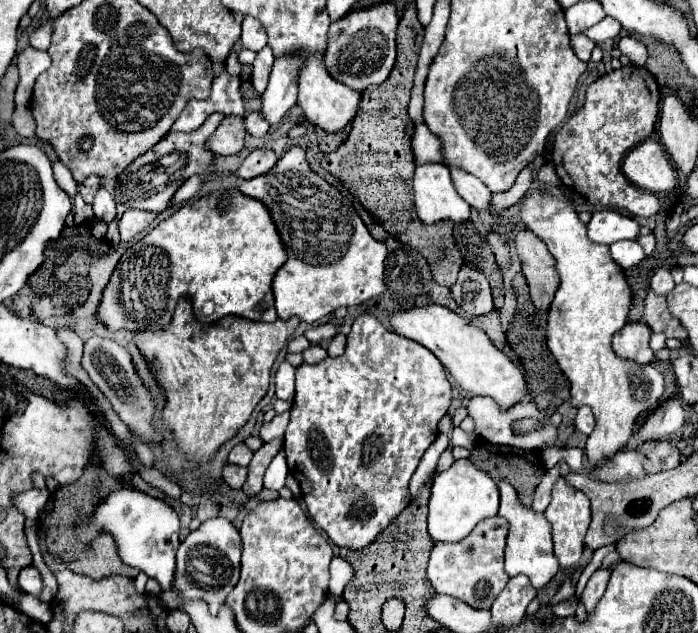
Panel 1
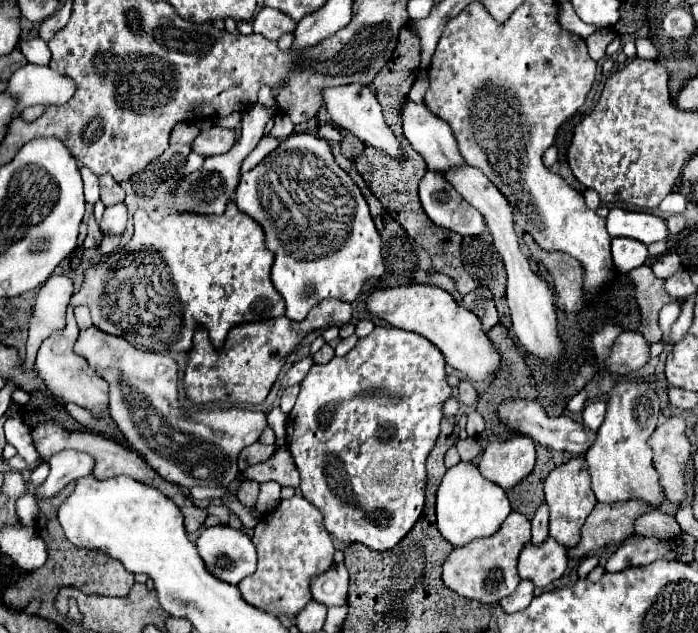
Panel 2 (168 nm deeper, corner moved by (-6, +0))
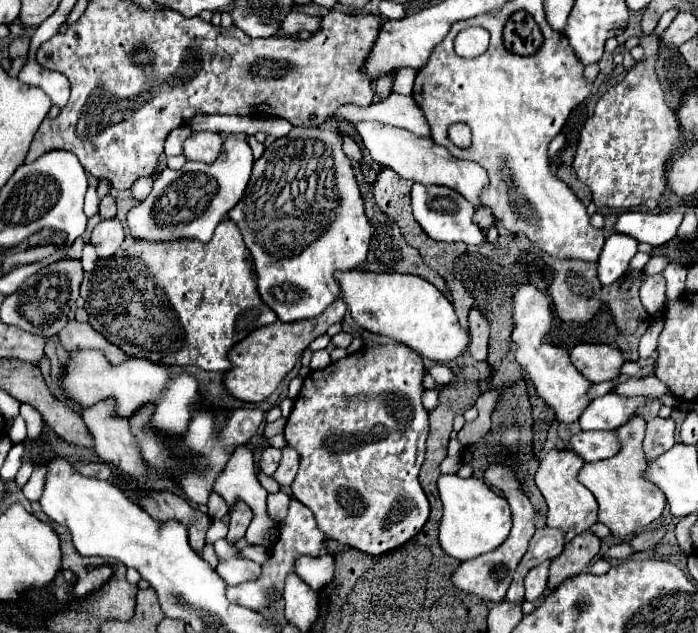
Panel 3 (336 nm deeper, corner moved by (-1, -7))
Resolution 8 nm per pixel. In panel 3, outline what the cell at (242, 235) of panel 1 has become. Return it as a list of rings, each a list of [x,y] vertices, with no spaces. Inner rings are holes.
[[[229,219],[217,225],[209,243],[193,243],[189,239],[181,239],[181,243],[135,241],[131,247],[119,249],[113,257],[99,259],[95,269],[85,273],[81,297],[85,299],[91,327],[127,355],[145,357],[161,365],[195,365],[205,371],[229,371],[233,367],[227,357],[229,349],[255,329],[277,321],[277,315],[257,293],[249,251],[241,231]]]

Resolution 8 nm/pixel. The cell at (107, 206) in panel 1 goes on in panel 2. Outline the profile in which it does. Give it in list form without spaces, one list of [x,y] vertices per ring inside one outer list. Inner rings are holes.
[[[112,204],[104,210],[100,230],[104,234],[122,234],[126,228],[126,204]]]

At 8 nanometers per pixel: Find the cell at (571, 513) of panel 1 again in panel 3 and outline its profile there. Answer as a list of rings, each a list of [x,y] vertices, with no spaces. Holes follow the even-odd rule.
[[[551,449],[539,461],[539,469],[535,473],[535,485],[539,487],[539,491],[543,493],[547,505],[549,505],[547,525],[563,529],[567,541],[571,541],[581,531],[589,529],[589,525],[595,523],[595,519],[597,519],[597,501],[593,497],[593,493],[577,481],[577,473],[581,471],[583,463],[585,461],[571,449]]]

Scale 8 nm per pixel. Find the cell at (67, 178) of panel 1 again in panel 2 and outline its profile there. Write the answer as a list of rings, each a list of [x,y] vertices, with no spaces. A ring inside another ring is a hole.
[[[86,166],[80,168],[80,176],[82,176],[82,182],[84,182],[84,196],[86,196],[86,202],[88,202],[88,204],[98,202],[98,178],[96,178]]]

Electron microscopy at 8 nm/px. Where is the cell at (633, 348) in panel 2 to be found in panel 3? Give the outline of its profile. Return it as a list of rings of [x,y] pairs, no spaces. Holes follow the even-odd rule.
[[[577,345],[569,351],[571,363],[591,381],[601,383],[607,379],[615,379],[619,375],[619,367],[625,363],[621,351],[613,345]]]

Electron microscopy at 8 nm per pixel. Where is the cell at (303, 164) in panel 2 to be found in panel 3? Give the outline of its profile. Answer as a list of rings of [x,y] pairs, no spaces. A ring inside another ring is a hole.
[[[293,127],[289,135],[267,145],[265,153],[253,165],[251,181],[241,203],[227,213],[227,219],[231,219],[243,233],[257,275],[259,297],[281,321],[311,319],[325,311],[325,307],[339,297],[333,273],[361,267],[371,241],[371,225],[365,217],[363,197],[351,159],[343,153],[343,133],[337,129]]]

